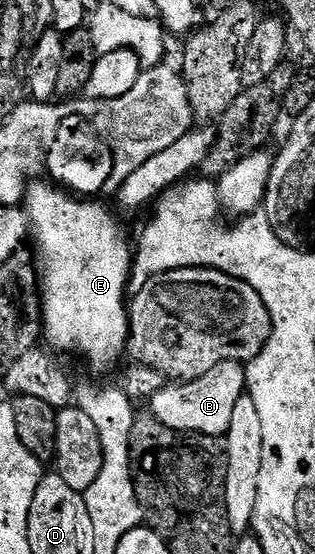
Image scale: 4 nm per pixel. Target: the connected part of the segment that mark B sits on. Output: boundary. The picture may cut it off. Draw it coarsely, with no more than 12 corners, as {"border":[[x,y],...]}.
{"border":[[216,364],[167,384],[149,413],[173,430],[215,434],[247,393],[246,366]]}

